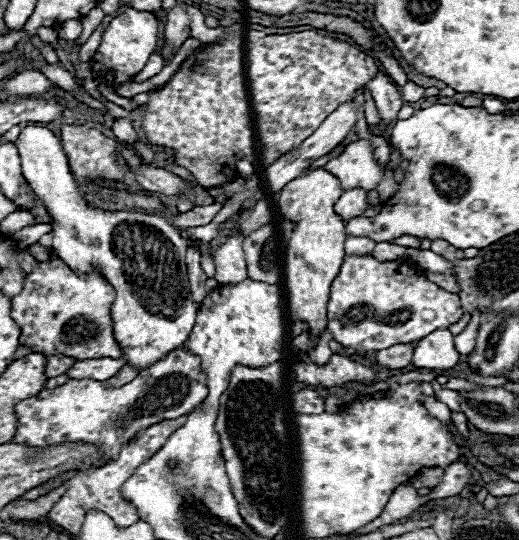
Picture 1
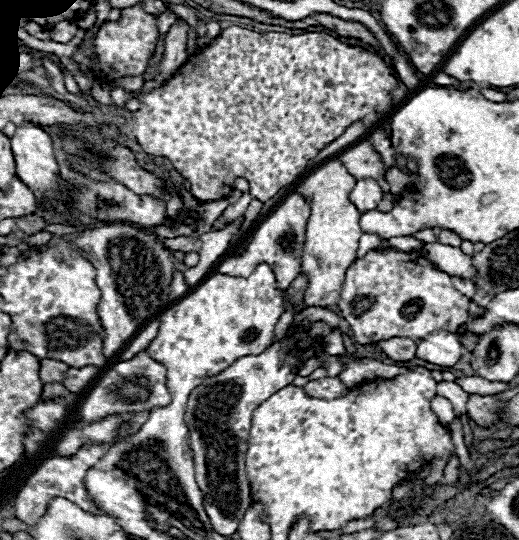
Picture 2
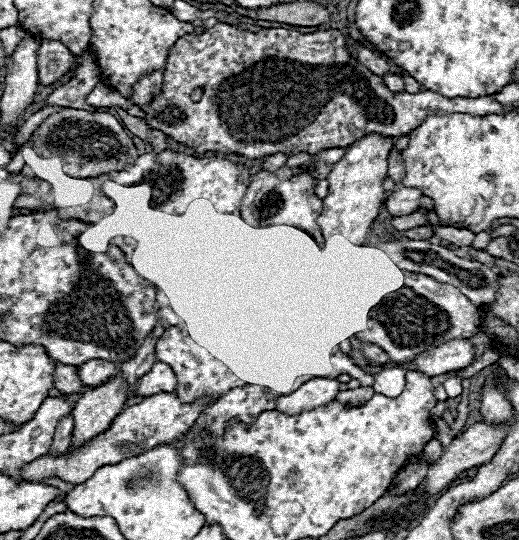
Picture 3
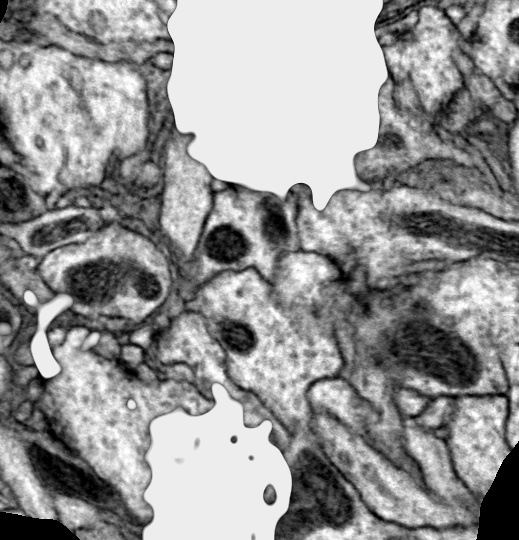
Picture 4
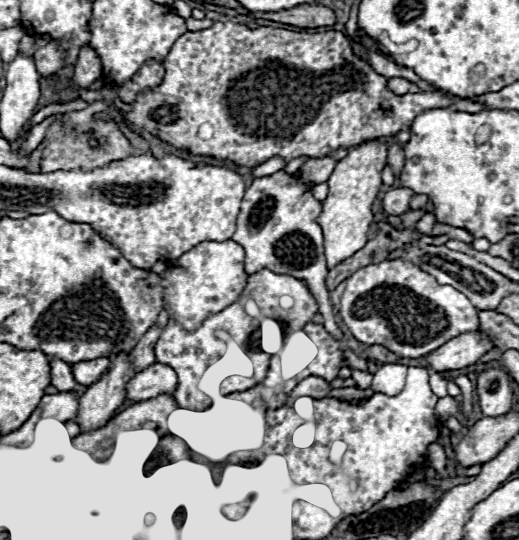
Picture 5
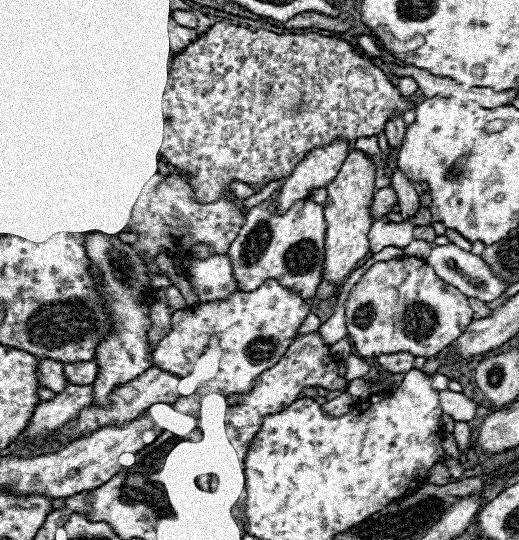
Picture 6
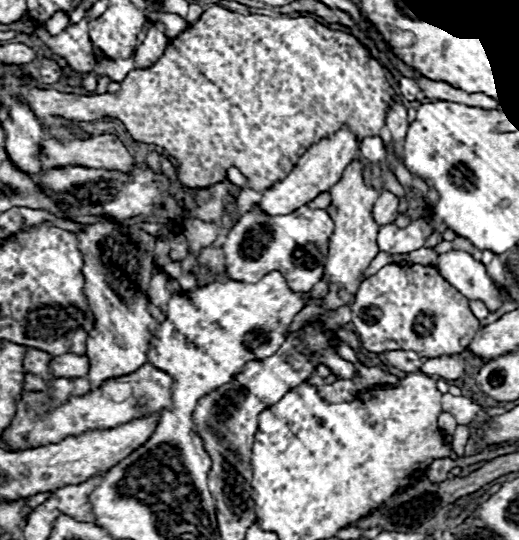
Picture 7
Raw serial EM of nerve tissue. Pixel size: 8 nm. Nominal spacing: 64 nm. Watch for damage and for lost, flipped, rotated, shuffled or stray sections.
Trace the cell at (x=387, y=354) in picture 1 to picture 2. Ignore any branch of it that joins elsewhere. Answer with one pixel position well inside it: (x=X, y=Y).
(x=399, y=349)

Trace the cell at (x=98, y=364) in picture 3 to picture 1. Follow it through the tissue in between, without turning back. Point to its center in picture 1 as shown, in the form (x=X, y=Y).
(x=101, y=368)

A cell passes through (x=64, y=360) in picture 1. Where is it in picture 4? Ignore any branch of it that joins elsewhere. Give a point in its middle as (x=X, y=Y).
(x=437, y=413)

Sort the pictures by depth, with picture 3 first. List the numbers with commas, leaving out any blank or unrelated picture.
3, 5, 4, 6, 7, 2, 1

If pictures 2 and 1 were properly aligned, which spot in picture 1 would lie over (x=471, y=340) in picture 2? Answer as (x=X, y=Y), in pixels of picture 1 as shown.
(x=466, y=342)

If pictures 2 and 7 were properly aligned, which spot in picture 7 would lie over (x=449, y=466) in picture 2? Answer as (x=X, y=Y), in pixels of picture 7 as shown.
(x=451, y=470)

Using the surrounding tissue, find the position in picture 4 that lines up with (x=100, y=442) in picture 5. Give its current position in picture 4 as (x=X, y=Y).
(x=376, y=474)

